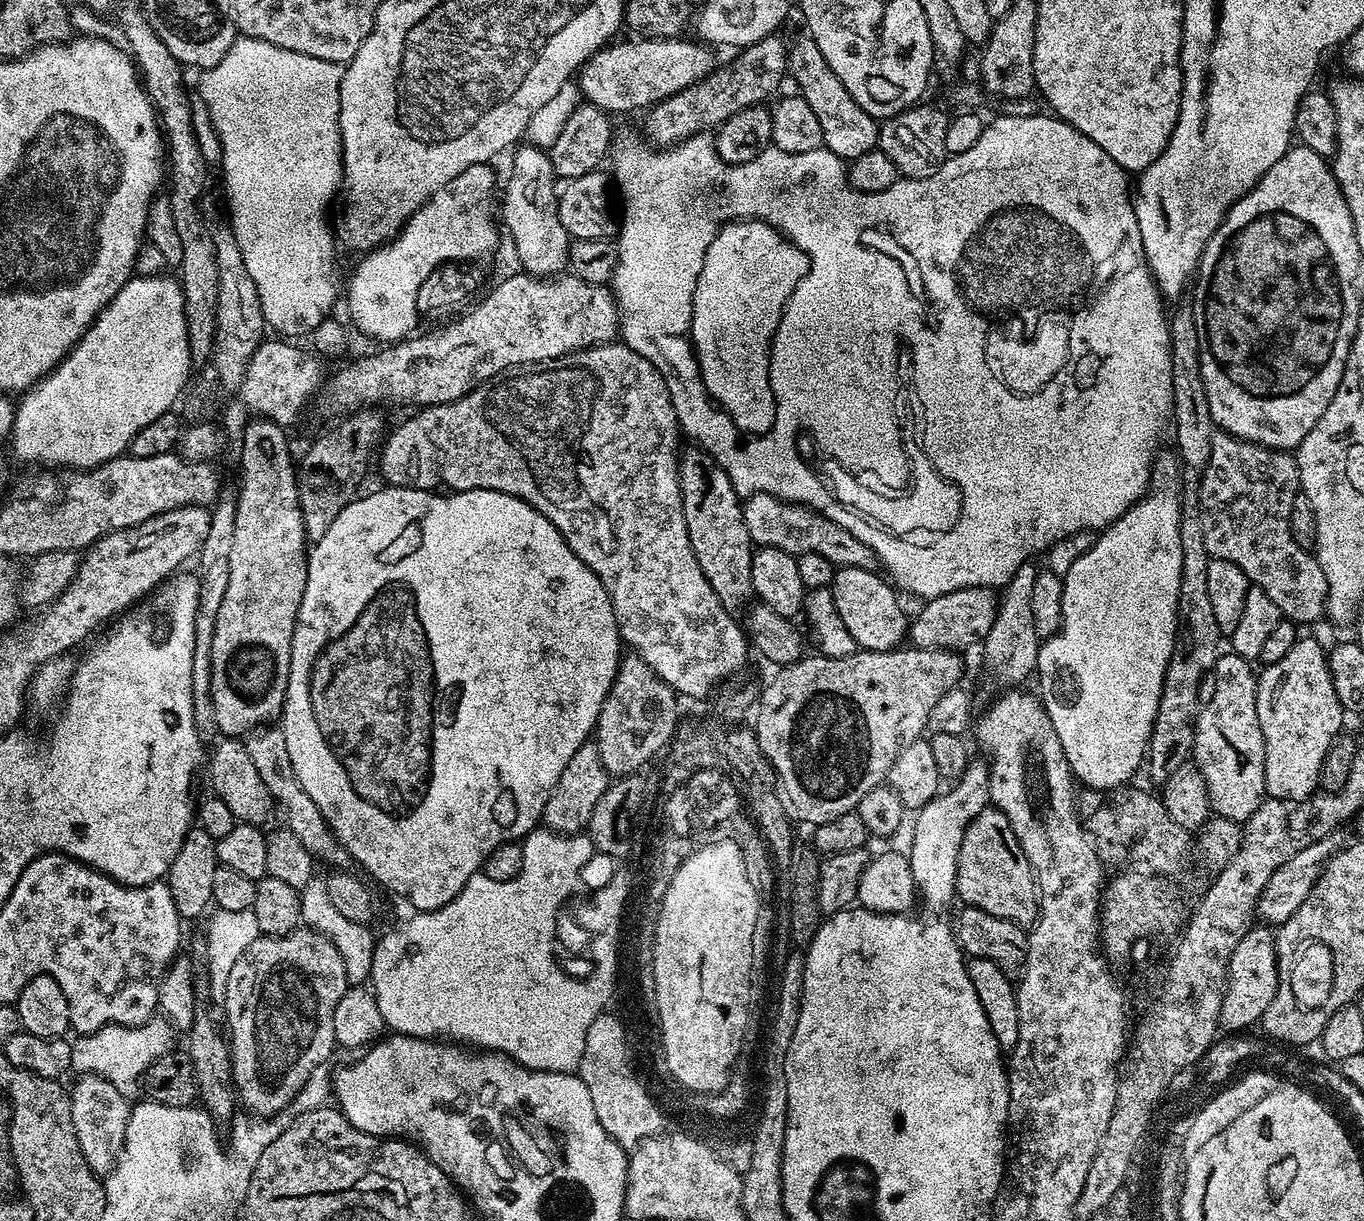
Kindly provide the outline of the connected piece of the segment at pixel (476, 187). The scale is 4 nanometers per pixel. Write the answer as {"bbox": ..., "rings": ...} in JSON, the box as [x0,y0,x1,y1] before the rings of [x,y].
{"bbox":[348,164,498,342],"rings":[[[488,164],[470,166],[454,182],[446,182],[438,194],[430,197],[407,224],[389,243],[381,244],[363,257],[364,260],[352,272],[348,280],[348,312],[352,315],[352,324],[372,340],[380,342],[399,342],[411,337],[418,313],[416,311],[416,289],[435,269],[449,262],[473,262],[479,256],[491,254],[492,243],[496,240],[498,220],[488,213]]]}

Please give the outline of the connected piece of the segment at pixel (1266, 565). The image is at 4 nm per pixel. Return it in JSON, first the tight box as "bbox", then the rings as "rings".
{"bbox":[1200,431,1328,626],"rings":[[[1213,431],[1212,445],[1210,446],[1210,462],[1202,474],[1202,482],[1200,483],[1202,542],[1206,546],[1211,559],[1234,562],[1234,566],[1238,566],[1238,570],[1242,570],[1242,574],[1246,574],[1249,585],[1261,588],[1266,594],[1266,598],[1270,598],[1270,602],[1274,602],[1274,606],[1278,606],[1283,619],[1290,620],[1297,626],[1303,626],[1303,624],[1312,624],[1315,620],[1321,619],[1323,621],[1325,619],[1328,607],[1328,587],[1326,586],[1326,574],[1322,574],[1322,566],[1316,561],[1315,555],[1302,546],[1298,546],[1298,542],[1294,542],[1294,538],[1290,534],[1290,510],[1294,506],[1294,498],[1298,495],[1299,487],[1300,478],[1296,471],[1296,457],[1291,451],[1267,448],[1249,440],[1239,440],[1238,437],[1232,436],[1228,432]]]}

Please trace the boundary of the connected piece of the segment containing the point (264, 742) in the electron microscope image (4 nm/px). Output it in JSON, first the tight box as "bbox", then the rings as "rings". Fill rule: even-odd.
{"bbox":[244,726,349,870],"rings":[[[265,726],[248,733],[244,740],[246,750],[250,758],[254,761],[254,766],[258,770],[258,775],[262,777],[262,782],[266,782],[266,790],[270,790],[273,801],[277,805],[284,807],[283,823],[302,842],[302,846],[317,861],[325,860],[336,870],[343,869],[349,863],[348,851],[341,846],[336,835],[332,833],[332,828],[324,820],[324,815],[314,806],[314,798],[302,790],[302,782],[294,774],[294,766],[290,766],[290,753],[286,750],[286,734],[283,727]]]}

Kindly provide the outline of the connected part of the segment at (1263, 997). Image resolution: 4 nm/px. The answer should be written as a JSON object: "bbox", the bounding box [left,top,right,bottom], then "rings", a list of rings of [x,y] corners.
{"bbox":[1220,926,1280,1034],"rings":[[[1253,926],[1234,946],[1234,954],[1228,963],[1228,978],[1224,981],[1224,1004],[1220,1007],[1220,1019],[1229,1033],[1240,1034],[1251,1024],[1263,1021],[1270,1002],[1280,985],[1280,972],[1276,968],[1278,951],[1273,929],[1268,926]]]}

